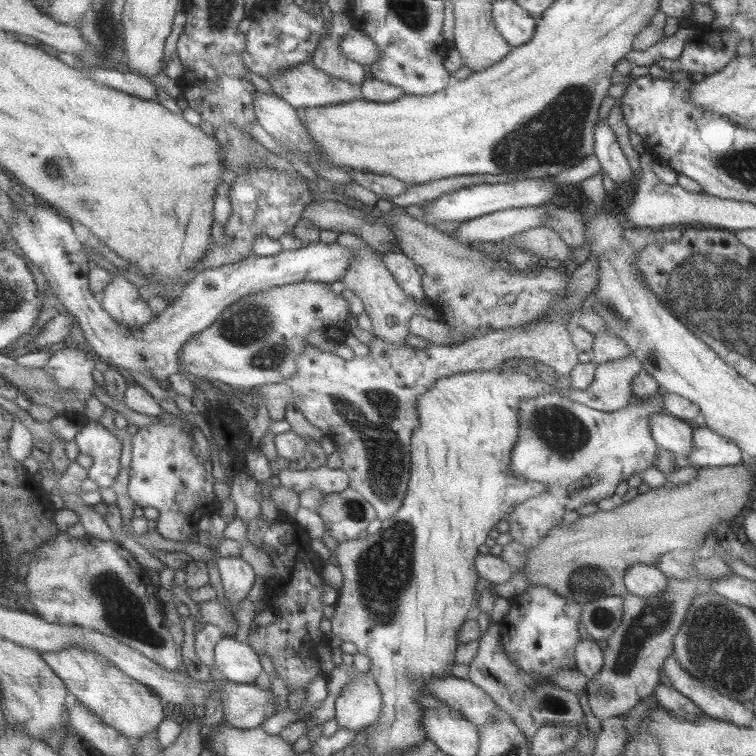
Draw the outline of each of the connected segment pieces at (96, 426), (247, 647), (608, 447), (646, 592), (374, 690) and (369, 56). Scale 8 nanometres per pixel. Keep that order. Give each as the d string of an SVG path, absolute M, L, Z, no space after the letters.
M88 421L75 435L73 443L81 453L92 458L88 478L103 488L113 486L121 472L121 437L115 436L98 421Z
M224 636L216 646L216 664L227 680L249 684L263 672L261 655L249 643Z
M663 389L657 390L653 396L643 396L613 412L603 412L591 407L576 403L564 397L560 392L539 395L523 400L521 411L521 428L519 440L515 443L513 463L517 478L543 482L547 486L543 495L531 498L513 509L507 518L510 533L515 541L524 544L529 550L538 548L539 543L561 524L563 514L574 511L583 505L597 505L600 501L610 498L615 492L615 486L629 476L638 474L642 470L656 464L657 448L651 436L647 417L651 413L663 411Z
M637 563L625 571L623 584L625 593L641 598L655 597L667 587L667 577L655 565Z
M369 673L363 674L347 683L336 701L336 721L339 727L362 733L380 720L384 702L378 682Z
M355 27L343 37L341 50L343 54L347 54L347 58L354 59L363 66L367 64L372 66L383 57L383 50L375 42L375 38L371 38L369 34Z

